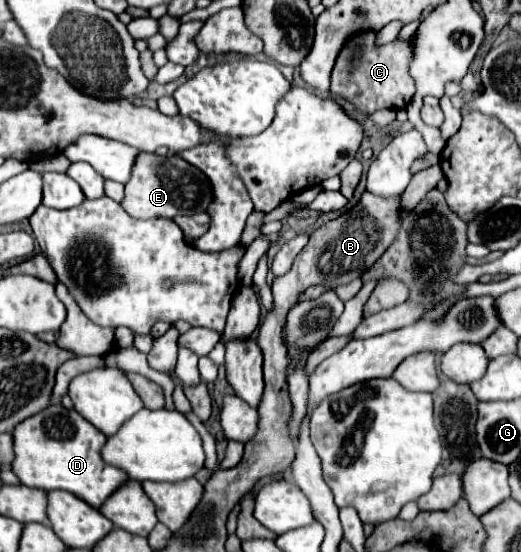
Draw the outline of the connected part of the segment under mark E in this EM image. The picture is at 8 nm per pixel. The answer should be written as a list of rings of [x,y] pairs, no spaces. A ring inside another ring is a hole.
[[[140,154],[138,164],[130,182],[126,184],[126,196],[122,200],[124,210],[134,218],[174,218],[180,214],[206,212],[214,200],[214,190],[210,180],[192,164],[180,156],[160,158],[156,154]]]

